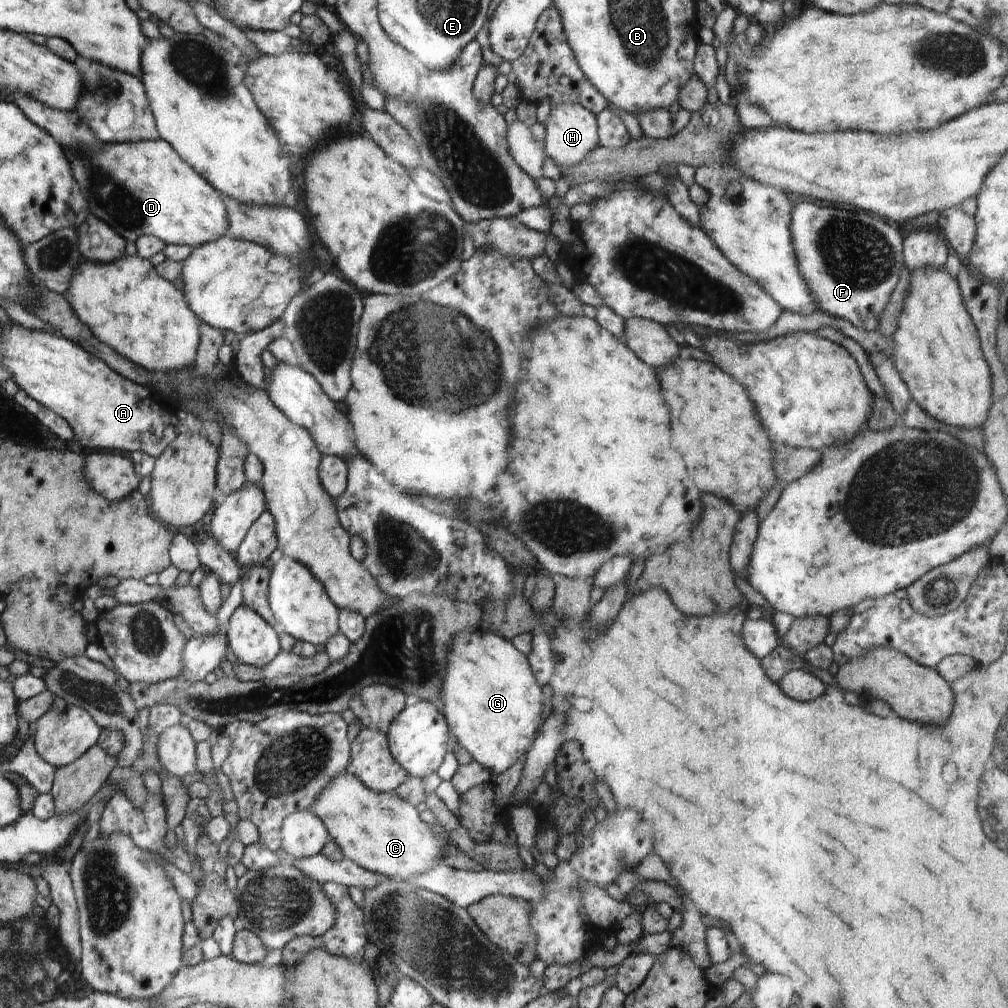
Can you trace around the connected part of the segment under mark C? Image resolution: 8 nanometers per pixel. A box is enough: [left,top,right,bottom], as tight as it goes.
[310,771,447,880]

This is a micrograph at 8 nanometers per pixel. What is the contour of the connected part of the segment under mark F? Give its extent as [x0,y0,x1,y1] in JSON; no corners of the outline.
[790,201,904,332]

